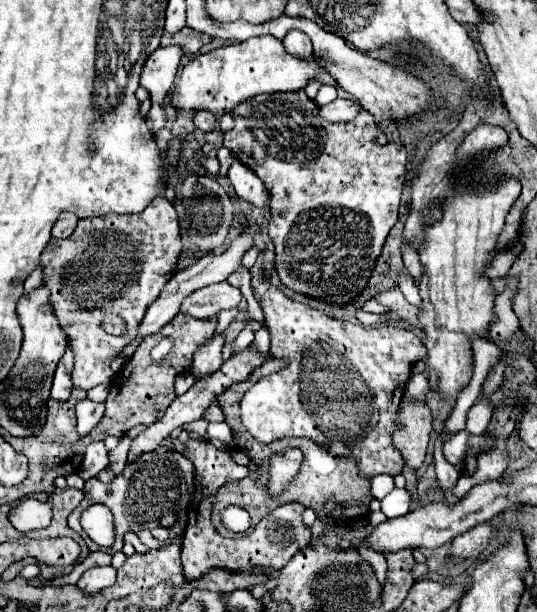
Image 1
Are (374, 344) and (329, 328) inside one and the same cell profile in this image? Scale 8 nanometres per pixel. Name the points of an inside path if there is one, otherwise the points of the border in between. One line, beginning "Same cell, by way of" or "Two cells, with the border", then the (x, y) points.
Same cell, by way of (351, 344)

